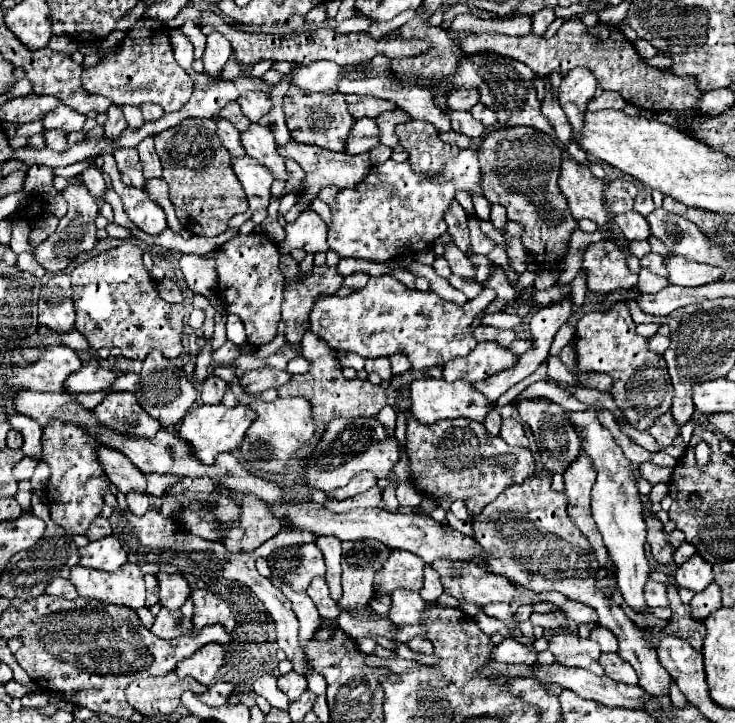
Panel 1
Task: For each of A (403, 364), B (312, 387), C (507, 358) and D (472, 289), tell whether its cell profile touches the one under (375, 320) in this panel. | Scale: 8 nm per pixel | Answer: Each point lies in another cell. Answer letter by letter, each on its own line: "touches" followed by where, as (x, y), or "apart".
A: touches (402, 354)
B: touches (322, 340)
C: touches (461, 356)
D: touches (477, 294)

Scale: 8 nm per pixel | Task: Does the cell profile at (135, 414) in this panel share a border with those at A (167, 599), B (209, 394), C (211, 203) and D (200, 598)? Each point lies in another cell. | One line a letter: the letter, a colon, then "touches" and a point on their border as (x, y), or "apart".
A: apart
B: apart
C: apart
D: apart

